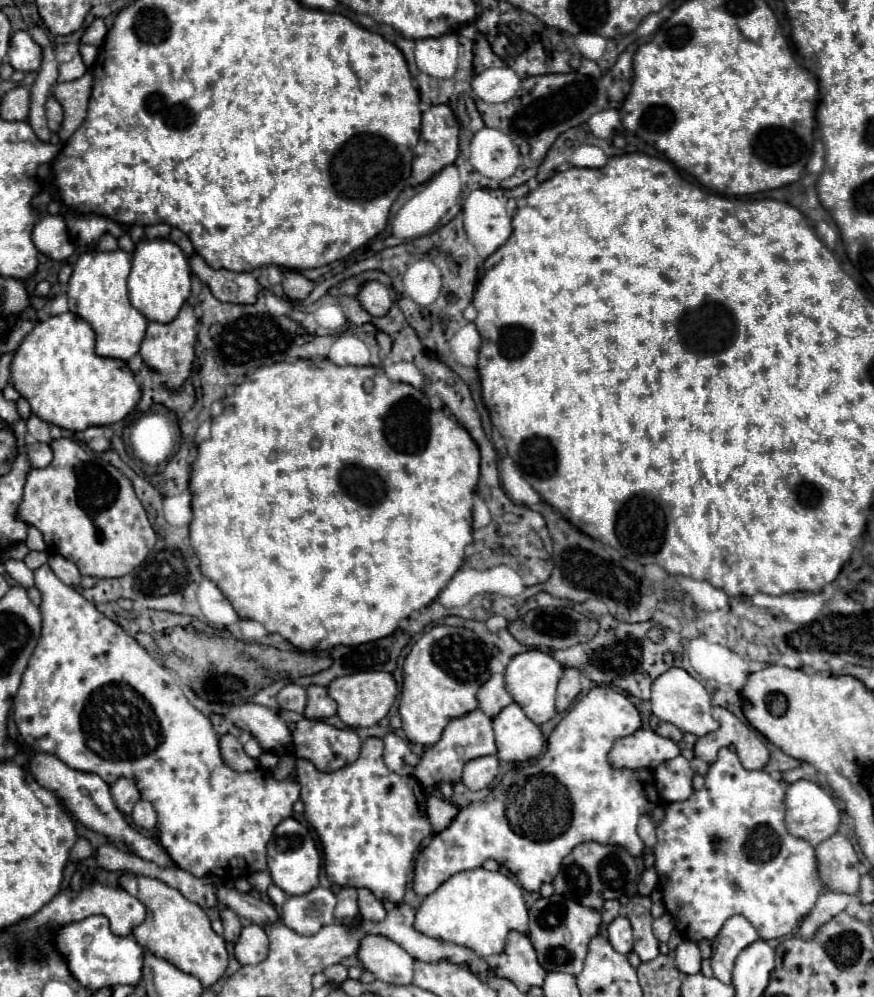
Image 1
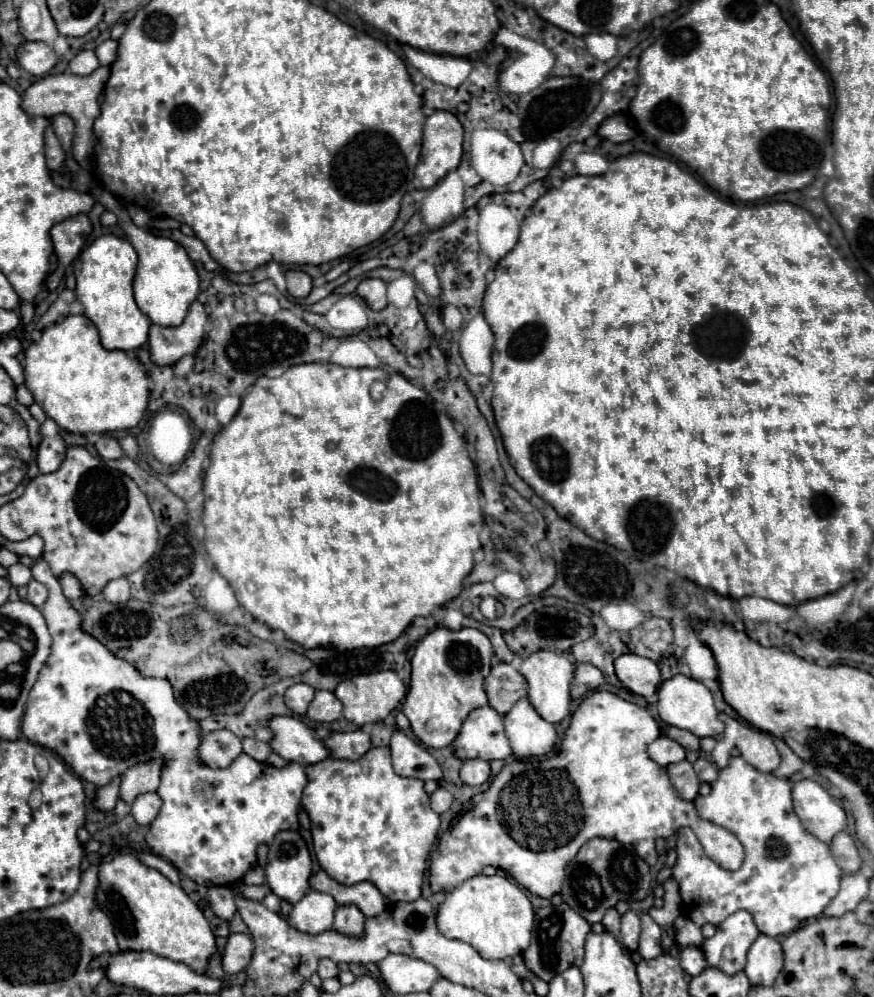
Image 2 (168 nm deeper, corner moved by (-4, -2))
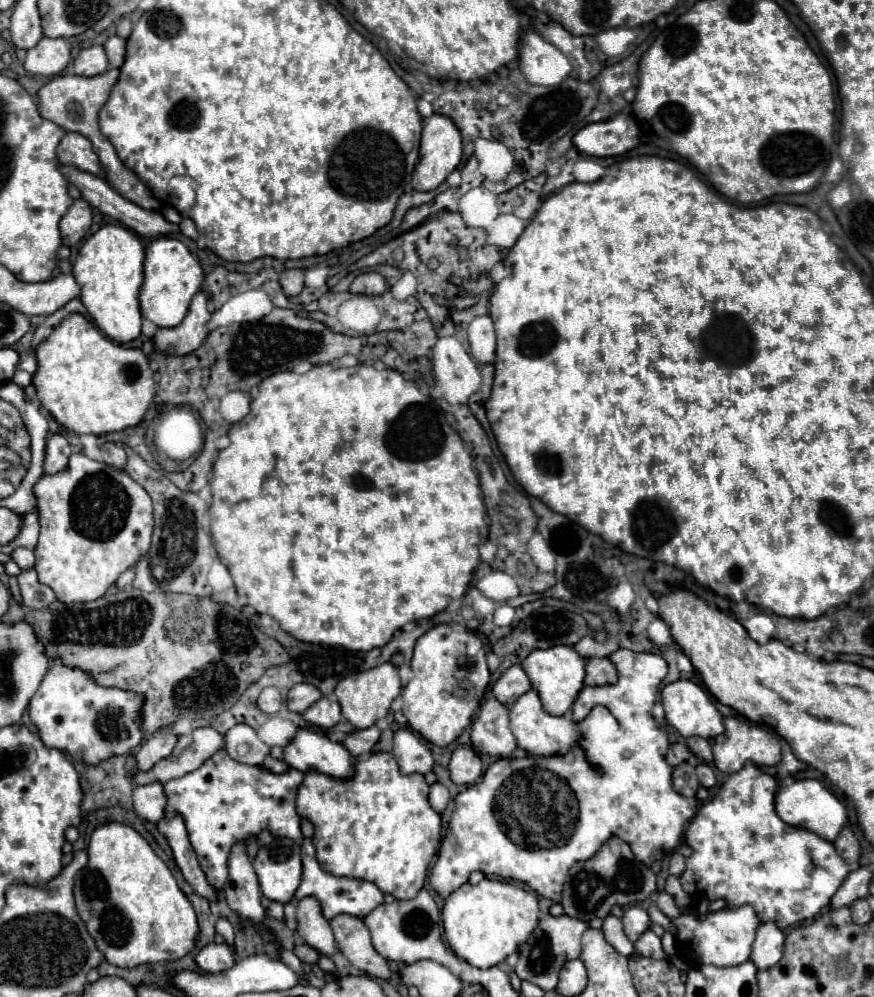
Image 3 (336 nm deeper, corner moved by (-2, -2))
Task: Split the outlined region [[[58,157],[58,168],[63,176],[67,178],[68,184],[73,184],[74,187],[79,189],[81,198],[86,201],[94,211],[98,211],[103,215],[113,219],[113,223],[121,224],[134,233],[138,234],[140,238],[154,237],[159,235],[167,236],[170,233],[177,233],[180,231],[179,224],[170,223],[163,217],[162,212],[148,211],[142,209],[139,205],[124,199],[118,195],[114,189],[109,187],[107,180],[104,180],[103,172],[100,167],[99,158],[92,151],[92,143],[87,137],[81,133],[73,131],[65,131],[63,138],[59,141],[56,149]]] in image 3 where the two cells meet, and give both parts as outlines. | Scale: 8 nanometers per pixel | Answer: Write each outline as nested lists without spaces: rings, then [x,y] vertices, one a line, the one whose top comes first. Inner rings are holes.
[[[65,131],[56,149],[58,162],[64,165],[73,165],[87,173],[102,177],[99,158],[92,151],[92,143],[81,133]]]
[[[59,163],[58,168],[61,173],[63,173],[63,176],[67,178],[68,184],[73,184],[74,187],[79,189],[81,198],[91,205],[90,207],[93,208],[94,211],[98,211],[106,216],[108,215],[108,217],[113,219],[113,223],[118,223],[129,228],[131,231],[138,234],[140,238],[157,238],[159,235],[167,236],[170,233],[177,233],[180,231],[179,224],[170,223],[169,220],[166,220],[165,217],[163,217],[161,211],[157,212],[142,209],[139,205],[135,205],[135,203],[118,195],[114,189],[109,187],[107,180],[104,180],[104,178],[87,173],[87,171],[78,169],[78,167],[73,165]]]

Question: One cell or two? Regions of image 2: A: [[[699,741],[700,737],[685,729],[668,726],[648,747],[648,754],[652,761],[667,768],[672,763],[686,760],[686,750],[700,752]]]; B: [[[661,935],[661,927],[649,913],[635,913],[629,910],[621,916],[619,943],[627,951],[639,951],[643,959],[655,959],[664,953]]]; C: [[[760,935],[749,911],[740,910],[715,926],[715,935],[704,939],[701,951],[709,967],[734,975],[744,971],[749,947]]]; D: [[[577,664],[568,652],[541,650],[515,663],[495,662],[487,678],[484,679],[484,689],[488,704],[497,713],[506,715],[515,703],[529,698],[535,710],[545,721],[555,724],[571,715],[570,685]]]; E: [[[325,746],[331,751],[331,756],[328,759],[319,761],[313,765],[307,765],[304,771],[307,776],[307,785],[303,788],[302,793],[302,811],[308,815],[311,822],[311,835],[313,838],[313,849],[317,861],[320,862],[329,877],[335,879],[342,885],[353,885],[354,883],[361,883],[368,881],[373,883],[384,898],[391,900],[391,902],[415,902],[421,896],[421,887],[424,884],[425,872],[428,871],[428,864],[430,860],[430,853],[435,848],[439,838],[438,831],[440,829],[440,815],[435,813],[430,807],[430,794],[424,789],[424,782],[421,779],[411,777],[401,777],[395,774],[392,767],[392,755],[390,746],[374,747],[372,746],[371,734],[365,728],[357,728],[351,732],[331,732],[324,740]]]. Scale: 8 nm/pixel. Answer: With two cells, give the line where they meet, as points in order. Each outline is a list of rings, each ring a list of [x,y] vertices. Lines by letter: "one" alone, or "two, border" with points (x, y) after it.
A: two, border (664, 732), (675, 740), (685, 750)
B: two, border (640, 913), (640, 932), (637, 949)
C: one
D: two, border (516, 665), (516, 669), (526, 681), (527, 697)
E: two, border (372, 746), (355, 759), (330, 758)

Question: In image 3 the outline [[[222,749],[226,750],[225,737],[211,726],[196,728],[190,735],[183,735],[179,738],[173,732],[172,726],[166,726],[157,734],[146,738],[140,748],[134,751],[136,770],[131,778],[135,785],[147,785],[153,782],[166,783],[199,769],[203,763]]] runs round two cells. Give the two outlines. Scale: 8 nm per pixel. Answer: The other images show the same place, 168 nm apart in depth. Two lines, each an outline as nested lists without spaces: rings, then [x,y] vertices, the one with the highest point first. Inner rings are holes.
[[[166,726],[157,734],[146,738],[140,748],[133,753],[136,759],[135,772],[145,773],[153,769],[161,759],[168,757],[177,743],[177,738],[172,726]]]
[[[211,726],[196,728],[190,735],[177,738],[170,755],[157,762],[153,769],[145,773],[135,772],[131,778],[135,785],[166,783],[199,769],[222,749],[226,750],[224,735]]]

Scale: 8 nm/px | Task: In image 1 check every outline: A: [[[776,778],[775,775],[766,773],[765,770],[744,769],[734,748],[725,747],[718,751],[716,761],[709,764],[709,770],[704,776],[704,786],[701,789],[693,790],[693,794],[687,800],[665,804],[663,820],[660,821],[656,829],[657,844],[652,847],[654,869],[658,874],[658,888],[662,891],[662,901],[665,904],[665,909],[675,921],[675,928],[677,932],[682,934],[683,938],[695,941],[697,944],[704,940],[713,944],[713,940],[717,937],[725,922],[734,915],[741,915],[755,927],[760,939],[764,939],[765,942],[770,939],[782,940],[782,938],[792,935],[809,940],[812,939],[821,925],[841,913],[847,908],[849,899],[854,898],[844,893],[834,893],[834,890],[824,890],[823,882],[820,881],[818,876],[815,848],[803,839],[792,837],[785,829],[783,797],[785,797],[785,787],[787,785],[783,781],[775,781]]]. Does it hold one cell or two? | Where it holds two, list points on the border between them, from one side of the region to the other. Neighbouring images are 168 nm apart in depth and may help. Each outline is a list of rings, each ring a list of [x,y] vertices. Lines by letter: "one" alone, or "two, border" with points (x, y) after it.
A: two, border (823, 889), (801, 920), (795, 930), (795, 934)

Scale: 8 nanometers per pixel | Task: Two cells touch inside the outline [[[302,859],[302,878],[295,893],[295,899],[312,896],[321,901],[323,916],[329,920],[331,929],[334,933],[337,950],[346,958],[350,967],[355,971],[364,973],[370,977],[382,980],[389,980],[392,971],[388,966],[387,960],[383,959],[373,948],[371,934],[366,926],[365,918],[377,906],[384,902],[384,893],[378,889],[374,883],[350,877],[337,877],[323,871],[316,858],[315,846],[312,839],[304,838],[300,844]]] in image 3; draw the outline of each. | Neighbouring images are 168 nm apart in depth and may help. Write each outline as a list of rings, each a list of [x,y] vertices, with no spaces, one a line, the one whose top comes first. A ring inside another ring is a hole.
[[[304,838],[300,844],[300,852],[302,859],[302,878],[295,893],[295,899],[312,896],[321,901],[323,916],[328,920],[340,914],[353,915],[354,917],[366,918],[373,909],[381,906],[384,902],[384,893],[378,889],[374,883],[364,881],[364,879],[355,879],[350,877],[337,877],[323,871],[319,866],[318,858],[316,858],[315,846],[312,839]]]
[[[340,914],[329,920],[337,950],[355,971],[370,977],[389,980],[392,971],[387,960],[373,948],[371,934],[364,918]]]

